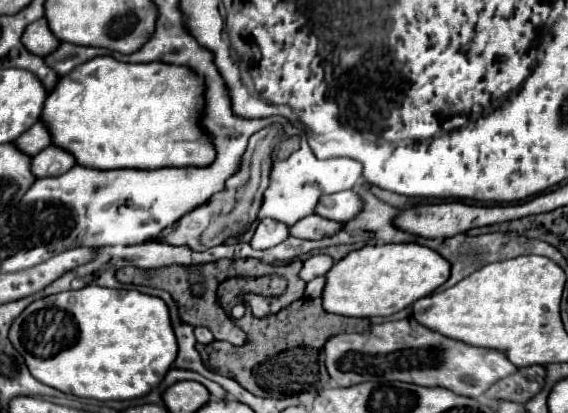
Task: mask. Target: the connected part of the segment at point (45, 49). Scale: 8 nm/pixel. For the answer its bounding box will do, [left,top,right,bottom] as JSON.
[22,19,60,57]

